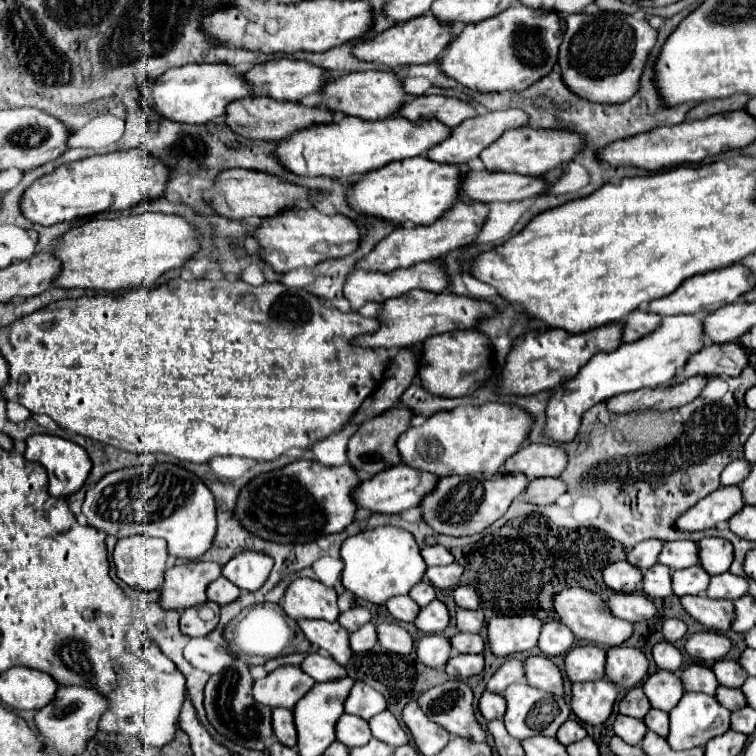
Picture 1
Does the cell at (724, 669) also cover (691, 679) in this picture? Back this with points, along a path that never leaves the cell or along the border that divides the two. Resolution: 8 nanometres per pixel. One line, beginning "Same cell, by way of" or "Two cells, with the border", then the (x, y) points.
Two cells, with the border (710, 665), (712, 672), (714, 673), (714, 676), (716, 676), (716, 680), (718, 681), (719, 685)

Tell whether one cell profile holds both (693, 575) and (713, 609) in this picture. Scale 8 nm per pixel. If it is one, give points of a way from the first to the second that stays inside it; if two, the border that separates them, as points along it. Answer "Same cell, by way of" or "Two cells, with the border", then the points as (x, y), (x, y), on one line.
Two cells, with the border (680, 598), (689, 595), (705, 595)

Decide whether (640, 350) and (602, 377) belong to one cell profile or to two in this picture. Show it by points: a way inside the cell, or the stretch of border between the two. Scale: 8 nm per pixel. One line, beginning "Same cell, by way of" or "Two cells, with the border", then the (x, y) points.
Same cell, by way of (600, 375)

